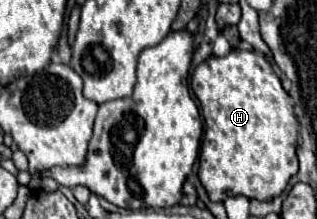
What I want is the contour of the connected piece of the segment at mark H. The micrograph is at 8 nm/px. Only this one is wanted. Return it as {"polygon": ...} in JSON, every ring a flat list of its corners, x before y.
{"polygon":[[233,49,225,57,211,55,191,75,191,89,195,97,199,97,203,121,205,121,205,137,201,143,199,155,199,179,209,193,211,201,225,201,231,195,243,195,249,199,273,199,281,195,289,183,289,179,297,173,297,119,293,113,291,97,283,91,277,73,271,63,255,51]]}

